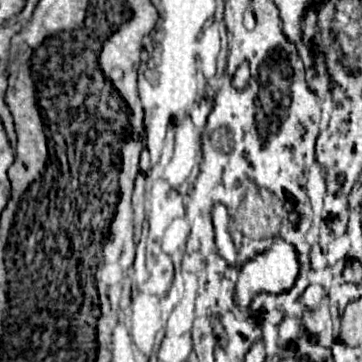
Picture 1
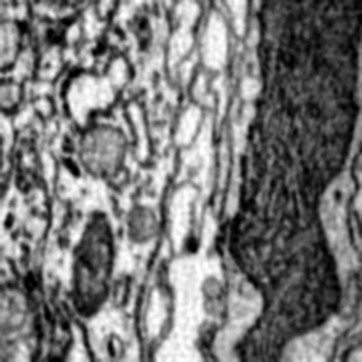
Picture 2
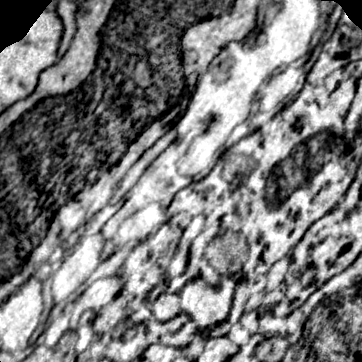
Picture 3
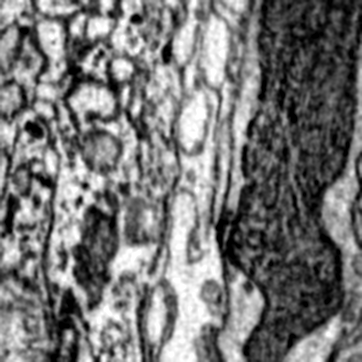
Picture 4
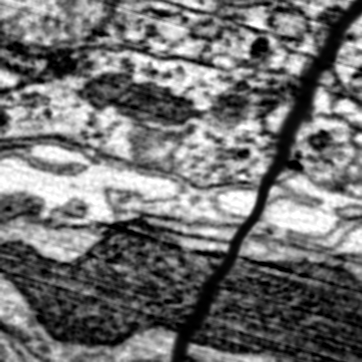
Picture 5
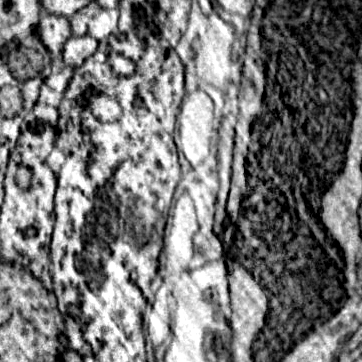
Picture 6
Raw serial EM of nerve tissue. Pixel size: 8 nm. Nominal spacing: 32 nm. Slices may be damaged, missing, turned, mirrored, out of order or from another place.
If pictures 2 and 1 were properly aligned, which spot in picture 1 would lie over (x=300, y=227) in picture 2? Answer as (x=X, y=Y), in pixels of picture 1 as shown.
(x=63, y=133)

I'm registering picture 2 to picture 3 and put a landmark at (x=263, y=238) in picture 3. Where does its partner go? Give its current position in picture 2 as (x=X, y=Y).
(x=81, y=183)

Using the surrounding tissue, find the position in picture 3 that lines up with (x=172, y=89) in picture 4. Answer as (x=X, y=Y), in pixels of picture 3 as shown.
(x=134, y=261)

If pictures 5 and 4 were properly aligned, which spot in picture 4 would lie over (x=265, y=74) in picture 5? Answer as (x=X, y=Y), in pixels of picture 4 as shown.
(x=61, y=122)

